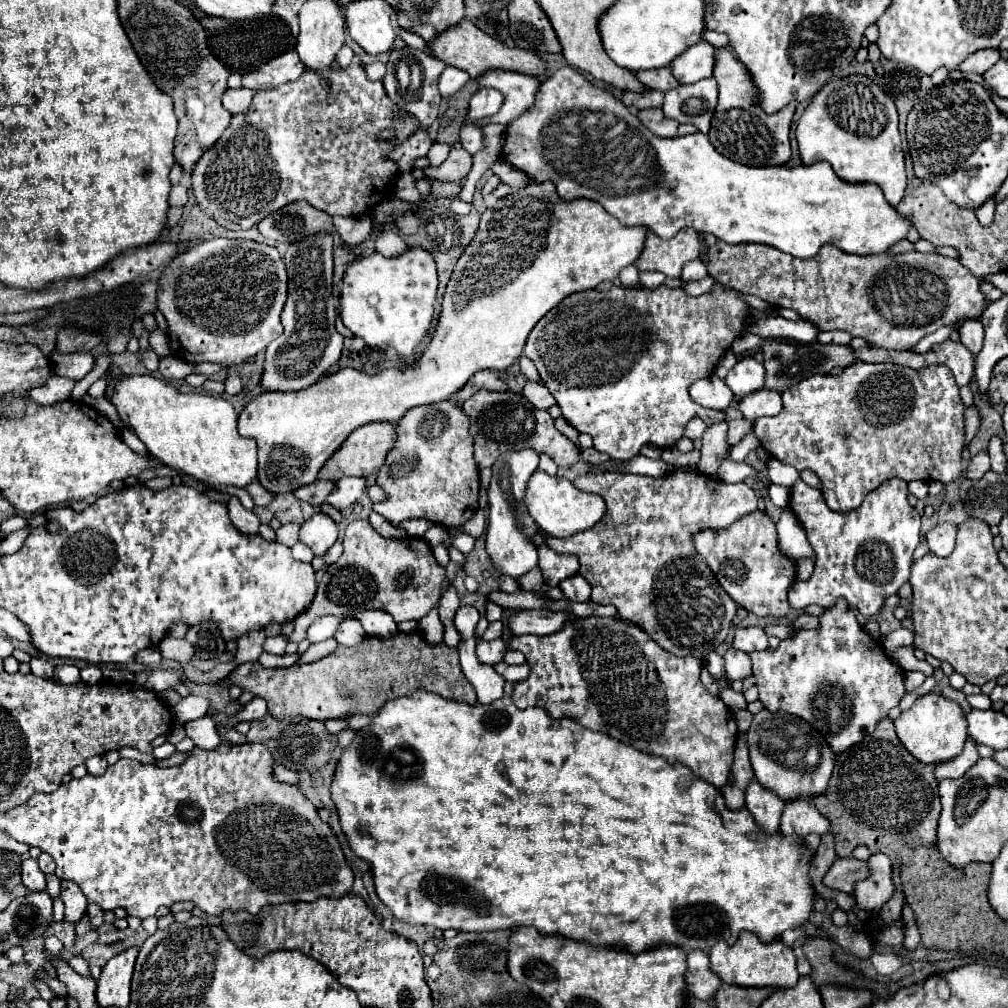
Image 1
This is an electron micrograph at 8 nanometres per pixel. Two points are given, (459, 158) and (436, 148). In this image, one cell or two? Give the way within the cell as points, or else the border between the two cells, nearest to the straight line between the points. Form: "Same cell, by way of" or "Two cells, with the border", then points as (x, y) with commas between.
Two cells, with the border (430, 166), (436, 168), (440, 167), (447, 160), (447, 157), (451, 152), (452, 146)

